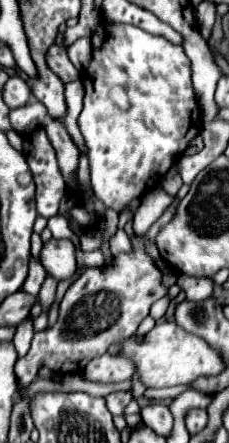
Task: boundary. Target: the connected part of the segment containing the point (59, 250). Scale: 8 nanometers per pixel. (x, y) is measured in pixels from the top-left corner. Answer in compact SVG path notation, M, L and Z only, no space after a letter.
M51 239L51 241L43 243L39 261L53 279L57 279L57 281L71 279L77 271L75 245L69 239L63 239L63 241Z

